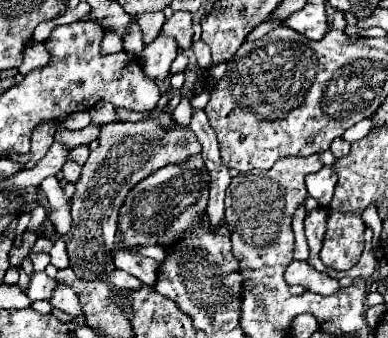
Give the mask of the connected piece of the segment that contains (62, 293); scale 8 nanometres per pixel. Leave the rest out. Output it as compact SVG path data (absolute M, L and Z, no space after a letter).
M57 283L57 285L55 285L55 291L51 293L49 303L51 303L55 309L59 309L59 311L69 313L71 317L75 317L75 315L81 313L79 299L77 299L75 291L71 291L71 287L69 287L69 285L63 285L63 283Z

